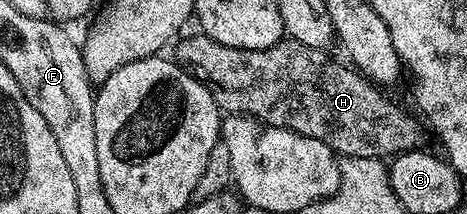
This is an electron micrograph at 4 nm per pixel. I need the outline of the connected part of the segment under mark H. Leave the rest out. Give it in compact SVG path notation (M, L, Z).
M194 32L191 38L179 37L173 50L173 61L189 72L197 82L204 84L212 100L218 105L219 111L227 115L244 114L268 126L279 126L315 138L328 144L335 155L346 158L390 160L395 154L403 154L405 150L416 150L423 145L422 130L418 127L417 117L414 119L408 111L401 110L386 95L389 93L383 92L369 78L362 77L357 69L333 62L325 49L308 48L308 44L300 44L294 38L286 36L281 42L268 48L245 50L220 44L207 34Z

